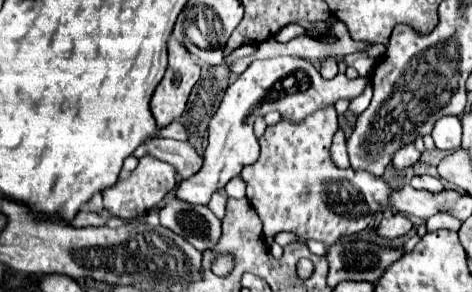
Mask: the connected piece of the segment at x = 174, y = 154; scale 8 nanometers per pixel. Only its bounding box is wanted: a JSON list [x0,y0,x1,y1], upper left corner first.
[134,139,202,179]

